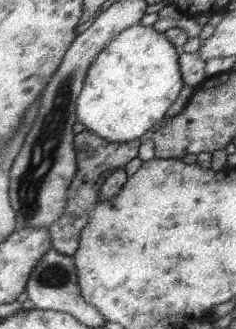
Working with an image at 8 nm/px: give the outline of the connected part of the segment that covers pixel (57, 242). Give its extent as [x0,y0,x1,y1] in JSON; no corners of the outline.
[48,129,143,257]

